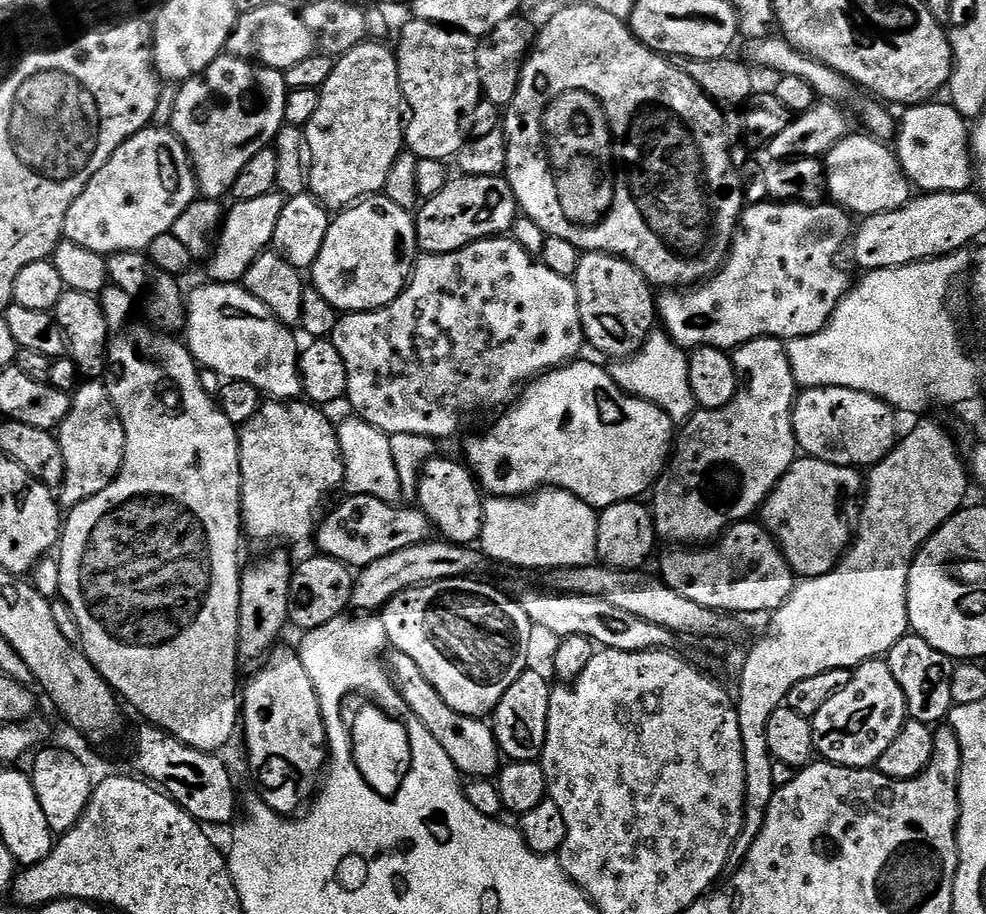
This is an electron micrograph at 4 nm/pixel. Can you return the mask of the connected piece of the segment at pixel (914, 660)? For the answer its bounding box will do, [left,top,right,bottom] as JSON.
[886,634,956,726]

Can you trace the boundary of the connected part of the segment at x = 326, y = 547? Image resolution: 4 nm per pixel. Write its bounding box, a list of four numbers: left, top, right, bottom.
[314,496,430,570]

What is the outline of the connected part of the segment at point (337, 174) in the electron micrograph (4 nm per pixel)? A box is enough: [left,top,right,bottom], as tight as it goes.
[304,42,405,210]

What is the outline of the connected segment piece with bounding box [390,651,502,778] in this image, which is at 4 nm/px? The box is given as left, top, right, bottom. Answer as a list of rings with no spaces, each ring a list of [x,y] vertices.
[[[393,651],[391,655],[390,675],[396,682],[396,689],[402,694],[406,706],[410,706],[410,710],[422,722],[422,726],[426,726],[426,730],[430,730],[430,734],[438,738],[442,750],[450,754],[450,762],[454,762],[456,769],[465,777],[495,777],[502,767],[502,753],[496,744],[496,736],[492,732],[491,723],[475,716],[467,716],[446,706],[442,694],[438,694],[438,690],[430,686],[422,670],[418,670],[414,658],[397,651]]]

